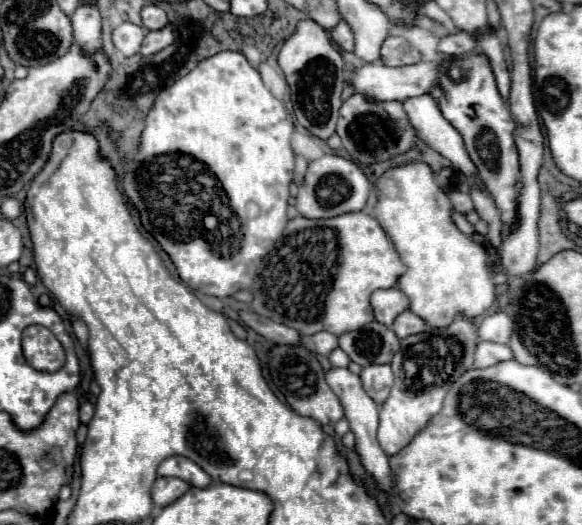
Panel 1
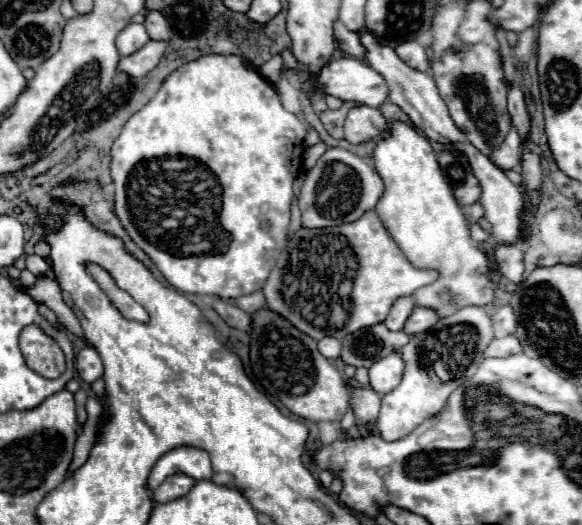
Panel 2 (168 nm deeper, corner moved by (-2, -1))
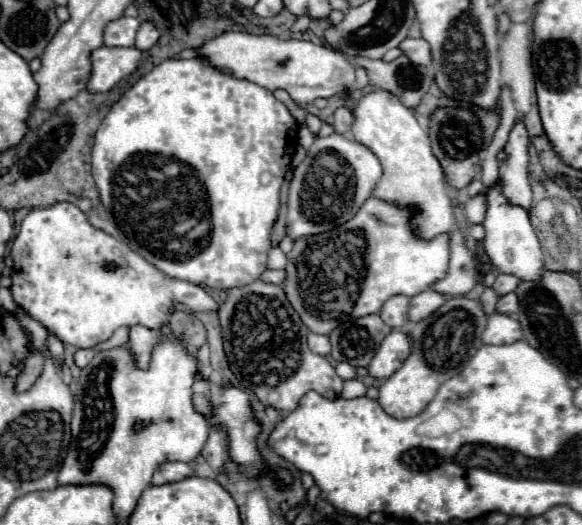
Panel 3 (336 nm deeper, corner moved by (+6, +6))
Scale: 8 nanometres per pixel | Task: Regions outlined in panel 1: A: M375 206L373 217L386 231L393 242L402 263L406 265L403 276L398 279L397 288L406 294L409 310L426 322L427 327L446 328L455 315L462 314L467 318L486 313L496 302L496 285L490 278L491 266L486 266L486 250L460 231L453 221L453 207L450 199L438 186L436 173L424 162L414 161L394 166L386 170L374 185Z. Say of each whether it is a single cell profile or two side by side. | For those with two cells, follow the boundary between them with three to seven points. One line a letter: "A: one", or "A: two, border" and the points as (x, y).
A: one

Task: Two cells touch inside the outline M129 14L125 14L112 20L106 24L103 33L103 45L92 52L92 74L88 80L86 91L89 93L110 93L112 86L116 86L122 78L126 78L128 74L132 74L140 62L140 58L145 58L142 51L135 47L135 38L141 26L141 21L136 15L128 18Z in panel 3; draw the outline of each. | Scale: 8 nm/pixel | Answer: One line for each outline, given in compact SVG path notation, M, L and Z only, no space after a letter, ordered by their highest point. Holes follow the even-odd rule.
M125 14L106 24L103 33L103 45L114 47L135 47L135 38L141 26L141 21L136 15L128 18Z
M102 45L92 52L92 74L88 80L86 91L89 93L110 93L112 86L116 86L122 78L126 78L128 74L132 74L140 62L140 58L145 58L142 51L136 47L114 47Z

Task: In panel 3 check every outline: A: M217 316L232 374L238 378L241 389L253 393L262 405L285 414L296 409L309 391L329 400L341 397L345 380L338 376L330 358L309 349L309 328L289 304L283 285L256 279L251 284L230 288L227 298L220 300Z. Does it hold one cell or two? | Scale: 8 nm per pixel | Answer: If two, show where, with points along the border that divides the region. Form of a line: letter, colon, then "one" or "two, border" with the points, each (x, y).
A: one

